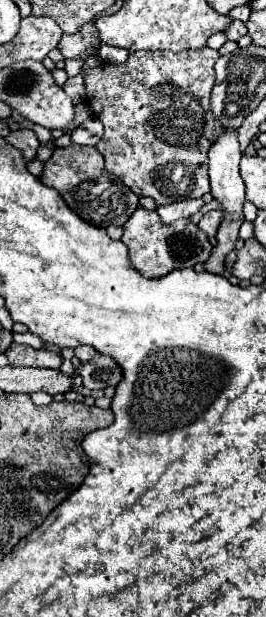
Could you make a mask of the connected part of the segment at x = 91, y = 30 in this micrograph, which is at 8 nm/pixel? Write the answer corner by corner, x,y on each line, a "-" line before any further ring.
88,22
76,34
64,34
60,44
58,44
58,50
62,52
62,56
66,60
74,60
74,58
76,60
86,60
88,50
97,47
99,42
94,22

